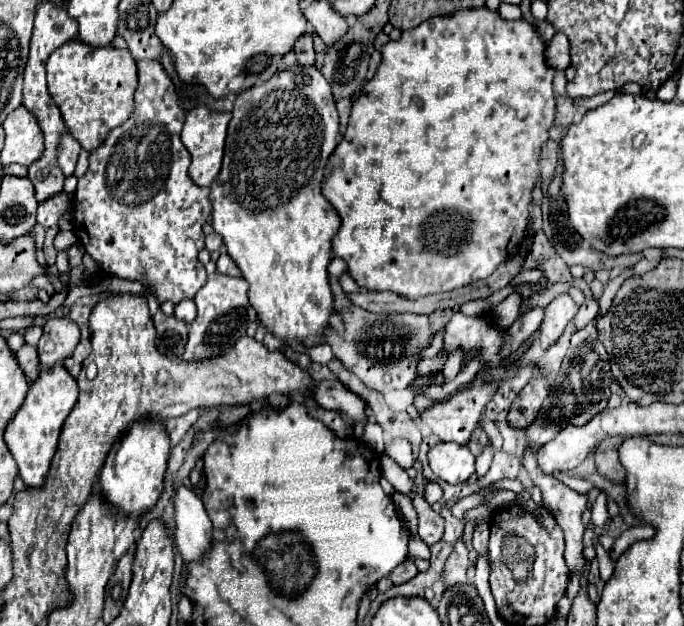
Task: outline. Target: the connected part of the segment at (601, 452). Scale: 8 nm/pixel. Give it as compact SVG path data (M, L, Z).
M616 438L616 440L604 440L598 446L598 450L596 450L596 468L598 468L598 472L604 478L614 480L618 484L622 484L622 480L624 480L624 470L620 466L618 454L616 454L616 450L618 450L620 444L622 444L620 438Z

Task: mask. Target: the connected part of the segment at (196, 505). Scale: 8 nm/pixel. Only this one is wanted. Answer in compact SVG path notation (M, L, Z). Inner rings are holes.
M186 486L176 488L174 508L176 508L176 526L174 526L176 546L180 550L182 560L190 564L206 556L206 552L210 550L212 524L204 510L202 500Z

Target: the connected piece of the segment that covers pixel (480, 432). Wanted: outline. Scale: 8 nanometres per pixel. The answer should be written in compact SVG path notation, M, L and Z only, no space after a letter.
M479 421L476 430L472 433L468 447L473 454L478 455L489 443L490 440L482 428L482 421Z

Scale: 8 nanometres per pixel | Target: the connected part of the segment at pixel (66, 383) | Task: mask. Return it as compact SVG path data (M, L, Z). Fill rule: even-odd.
M54 364L42 370L38 380L30 386L24 404L20 406L20 410L16 412L4 434L6 446L16 460L20 478L26 482L26 486L42 486L46 482L50 462L58 448L60 430L64 426L64 420L72 412L76 400L78 400L78 384L62 364Z

